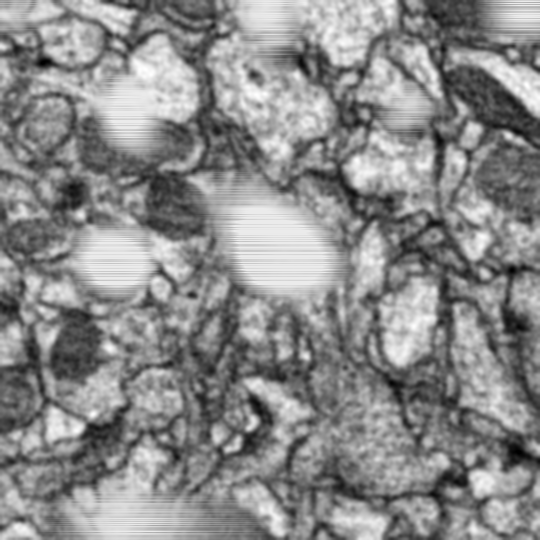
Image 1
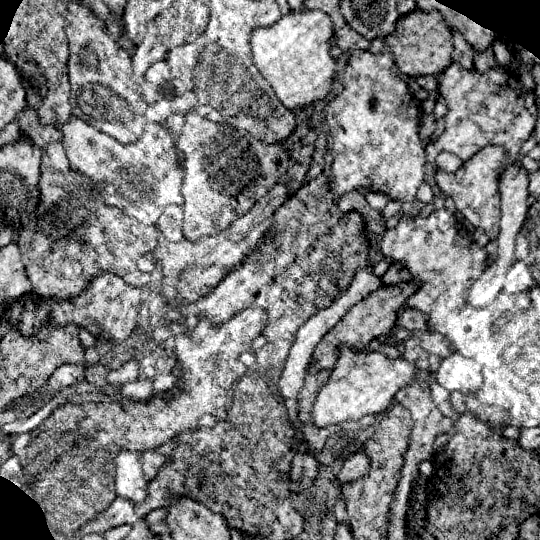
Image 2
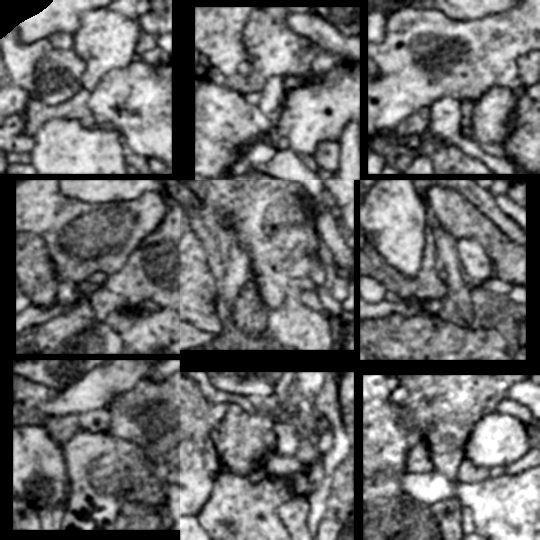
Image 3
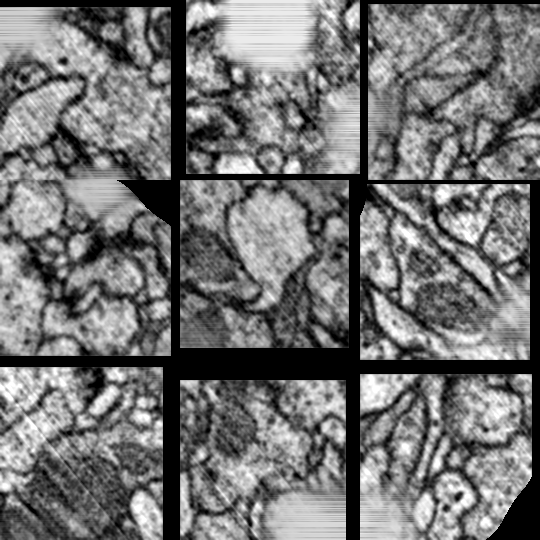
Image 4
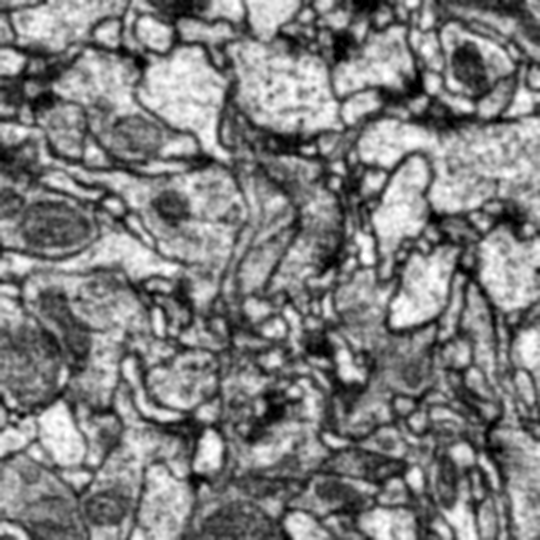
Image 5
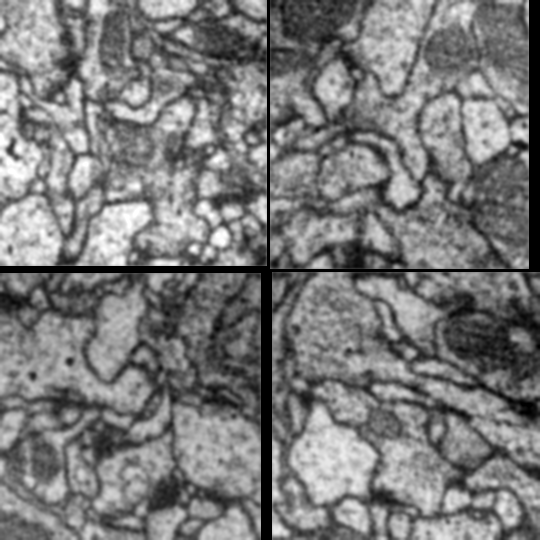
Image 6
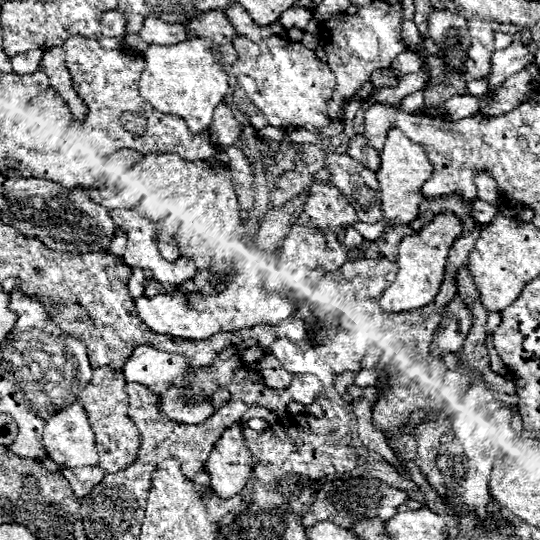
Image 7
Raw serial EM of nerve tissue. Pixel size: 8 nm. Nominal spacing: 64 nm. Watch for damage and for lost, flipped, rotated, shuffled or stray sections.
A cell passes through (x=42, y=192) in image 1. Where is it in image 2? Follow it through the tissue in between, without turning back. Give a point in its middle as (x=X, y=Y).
(x=186, y=19)

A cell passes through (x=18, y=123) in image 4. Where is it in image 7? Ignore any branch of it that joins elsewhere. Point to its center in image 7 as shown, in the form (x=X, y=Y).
(x=404, y=167)

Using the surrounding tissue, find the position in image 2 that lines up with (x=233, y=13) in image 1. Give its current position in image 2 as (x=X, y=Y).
(x=392, y=41)

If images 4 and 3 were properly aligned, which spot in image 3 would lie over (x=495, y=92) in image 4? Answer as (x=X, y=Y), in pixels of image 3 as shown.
(x=279, y=226)

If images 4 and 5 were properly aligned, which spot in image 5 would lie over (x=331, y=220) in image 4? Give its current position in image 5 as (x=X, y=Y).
(x=224, y=45)

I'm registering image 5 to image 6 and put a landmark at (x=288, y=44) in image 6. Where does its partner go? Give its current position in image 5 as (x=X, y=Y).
(x=265, y=497)

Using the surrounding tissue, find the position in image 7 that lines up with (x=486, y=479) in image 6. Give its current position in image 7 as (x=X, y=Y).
(x=24, y=81)

